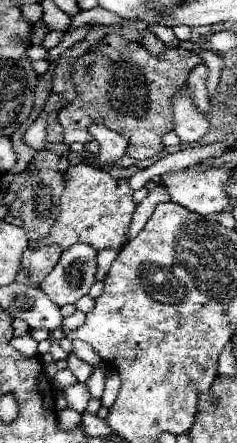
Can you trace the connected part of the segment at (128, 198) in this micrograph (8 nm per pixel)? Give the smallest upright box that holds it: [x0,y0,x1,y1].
[31,164,137,250]

